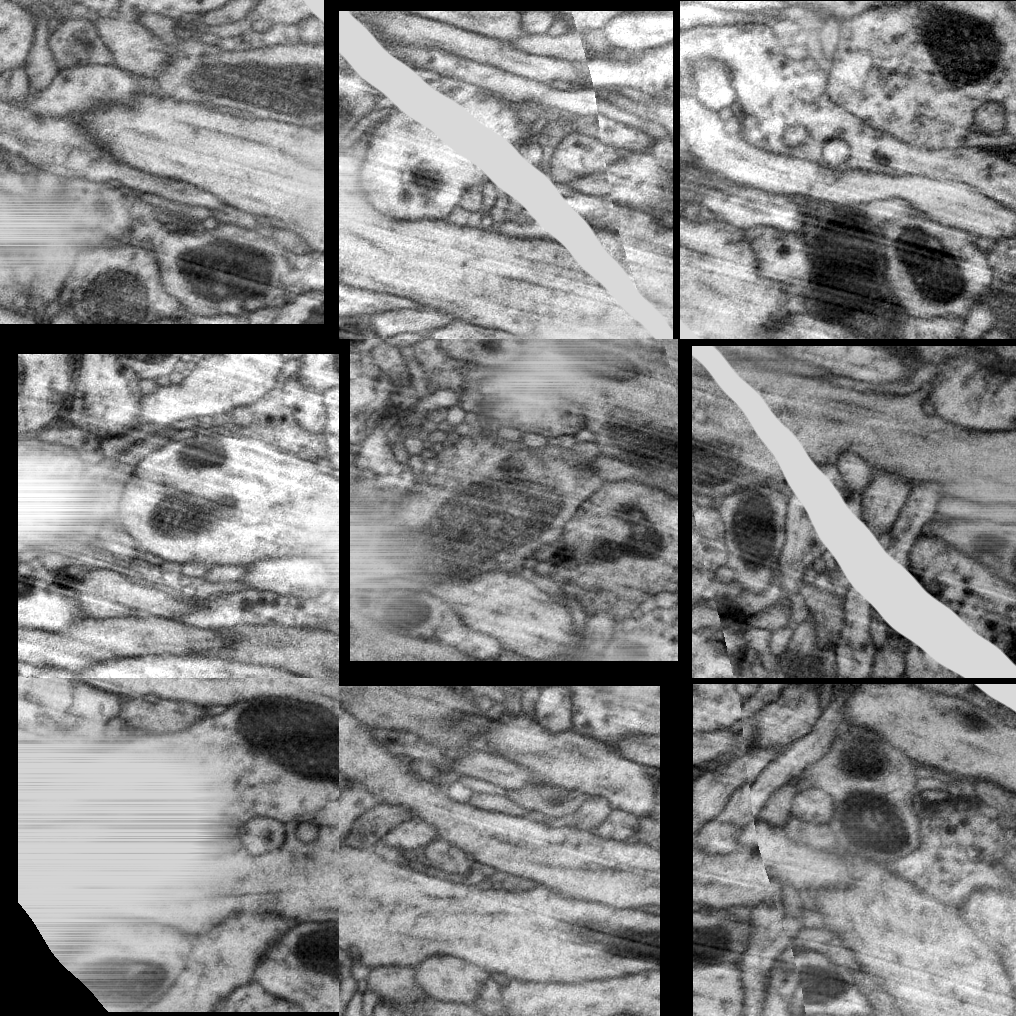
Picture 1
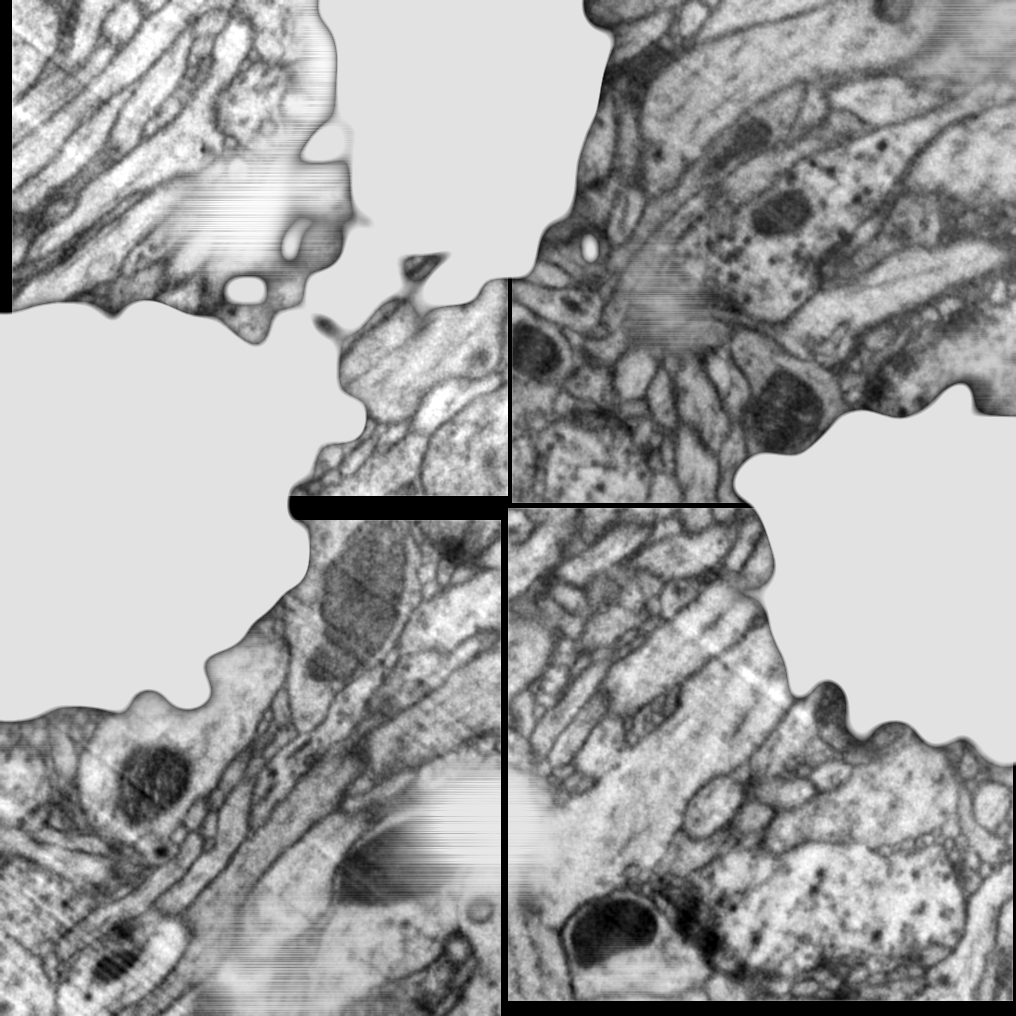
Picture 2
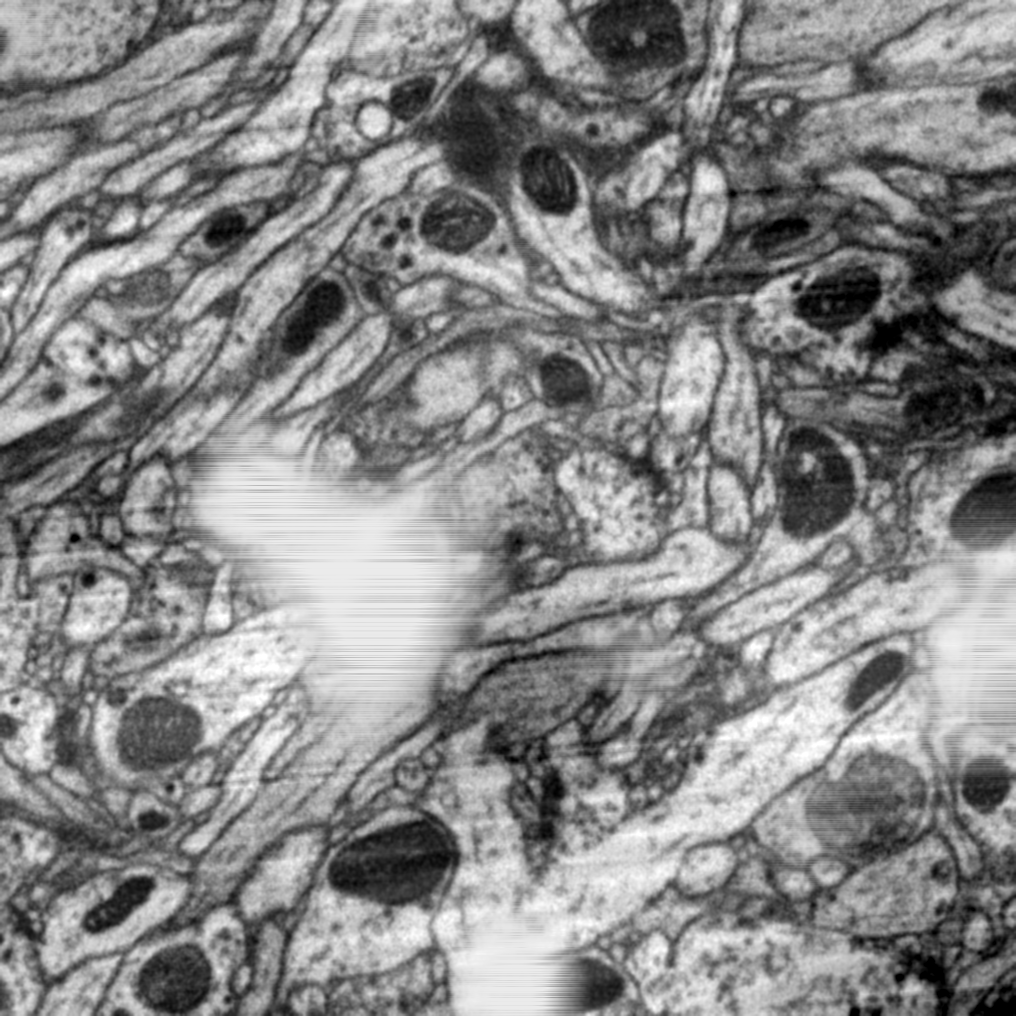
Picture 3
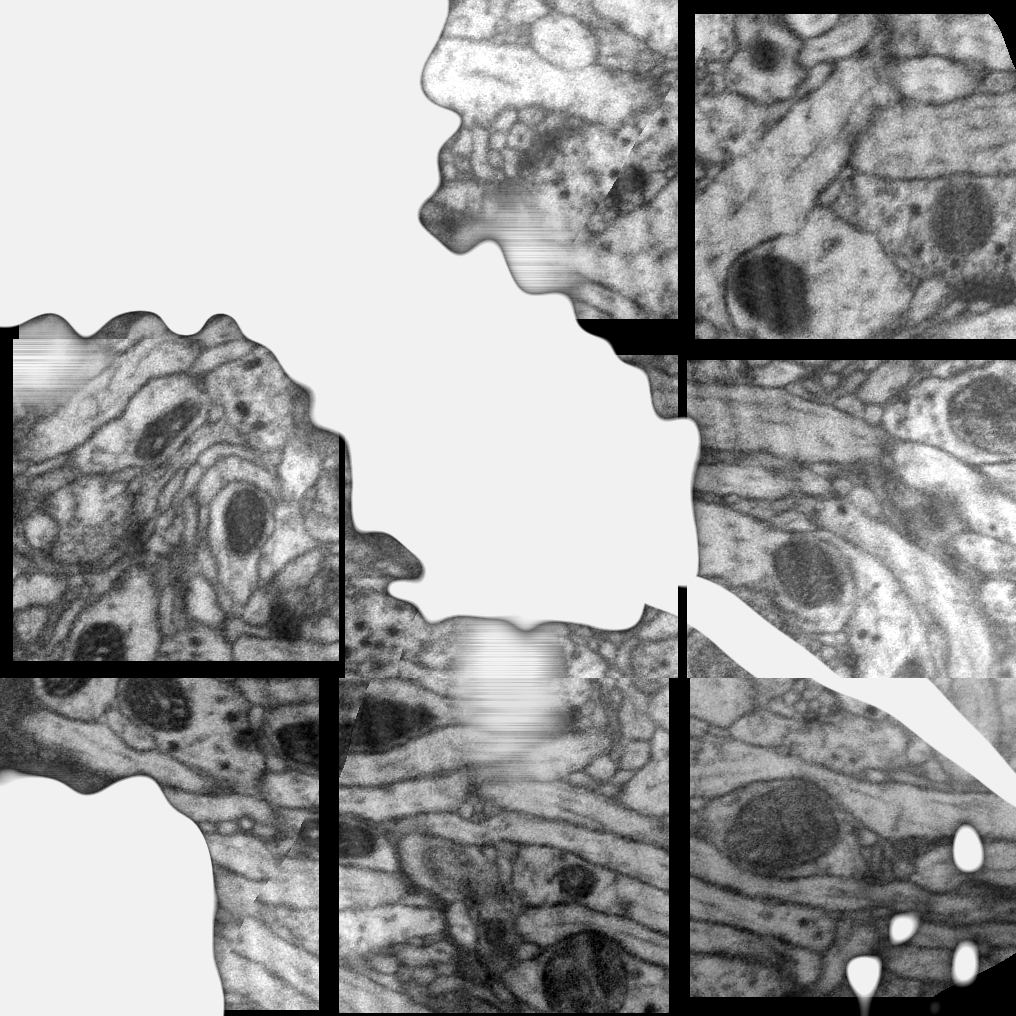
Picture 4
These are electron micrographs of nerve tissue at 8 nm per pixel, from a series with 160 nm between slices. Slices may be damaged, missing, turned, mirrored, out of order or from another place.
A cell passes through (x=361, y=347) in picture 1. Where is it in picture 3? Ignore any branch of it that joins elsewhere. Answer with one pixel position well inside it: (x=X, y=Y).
(x=148, y=501)

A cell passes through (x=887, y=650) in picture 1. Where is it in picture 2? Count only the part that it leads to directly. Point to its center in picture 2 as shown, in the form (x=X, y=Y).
(x=798, y=417)

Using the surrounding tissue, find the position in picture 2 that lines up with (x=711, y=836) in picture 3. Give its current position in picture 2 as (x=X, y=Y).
(x=720, y=757)

